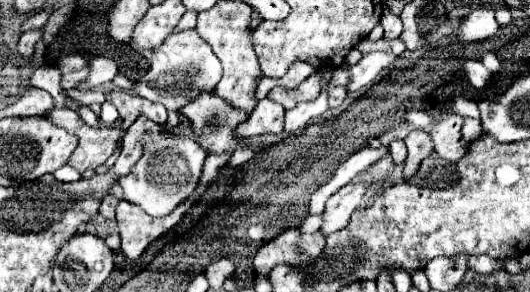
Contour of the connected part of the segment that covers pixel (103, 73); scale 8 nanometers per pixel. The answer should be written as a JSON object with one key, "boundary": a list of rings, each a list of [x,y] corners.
{"boundary":[[[96,56],[96,58],[92,60],[92,72],[90,72],[88,82],[80,84],[78,90],[84,90],[84,92],[86,92],[86,90],[90,90],[90,88],[94,88],[94,86],[98,86],[98,84],[106,84],[106,82],[110,82],[116,74],[118,74],[118,62],[116,62],[116,60],[104,58],[104,56]]]}

